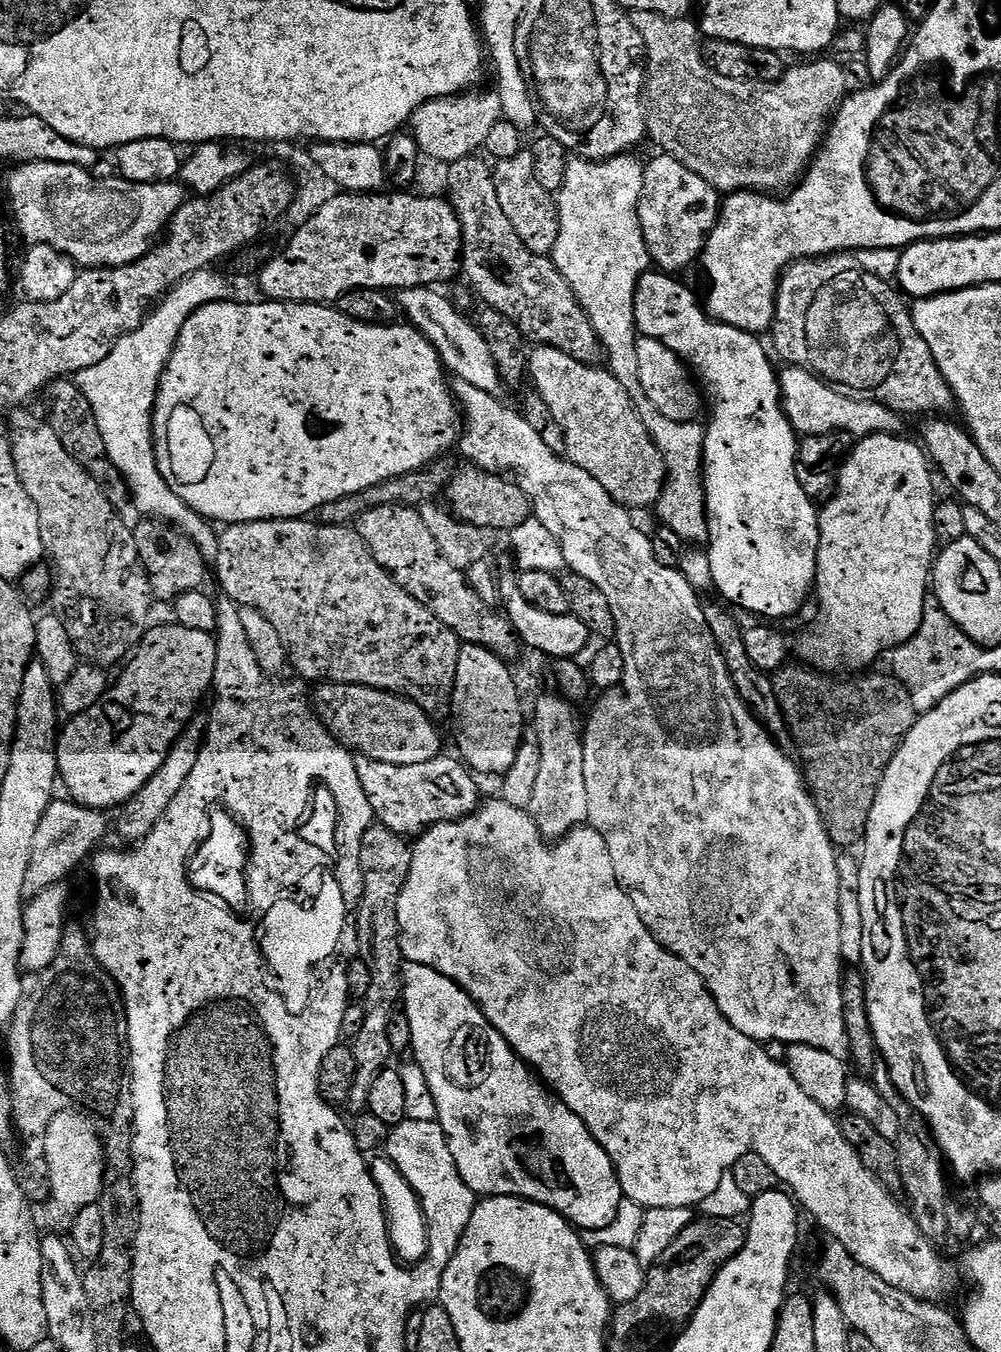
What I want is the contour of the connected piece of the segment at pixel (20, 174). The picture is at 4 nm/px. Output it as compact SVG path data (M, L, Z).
M29 160L13 168L16 169L8 176L8 200L21 234L29 242L59 246L65 253L68 251L84 270L117 268L138 262L138 258L152 251L158 237L172 223L176 211L186 202L185 189L180 189L176 182L139 184L116 174L103 180L79 163L59 164L56 161Z

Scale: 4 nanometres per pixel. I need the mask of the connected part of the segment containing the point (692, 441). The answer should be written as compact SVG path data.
M696 420L671 421L670 429L663 434L662 448L669 466L669 481L676 486L665 487L654 505L659 520L677 536L688 541L705 545L712 536L712 526L707 507L707 495L703 484L703 455L705 427Z

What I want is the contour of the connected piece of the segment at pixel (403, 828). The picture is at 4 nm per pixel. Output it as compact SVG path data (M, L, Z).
M441 754L435 756L430 762L418 762L414 766L379 762L365 763L365 768L364 766L362 768L362 774L364 770L362 783L371 799L380 803L380 812L384 815L383 825L400 834L407 834L406 832L420 834L436 824L460 820L481 807L482 799L480 800L480 788L476 785L477 777L457 757L456 760L452 756Z

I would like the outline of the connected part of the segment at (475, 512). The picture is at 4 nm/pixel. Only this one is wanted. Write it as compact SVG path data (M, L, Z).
M470 464L468 468L460 469L449 481L446 490L455 512L471 526L488 527L497 532L512 532L516 527L524 525L526 520L533 517L534 510L528 497L522 496L523 487L515 481L500 476L501 473L484 470L485 467Z

